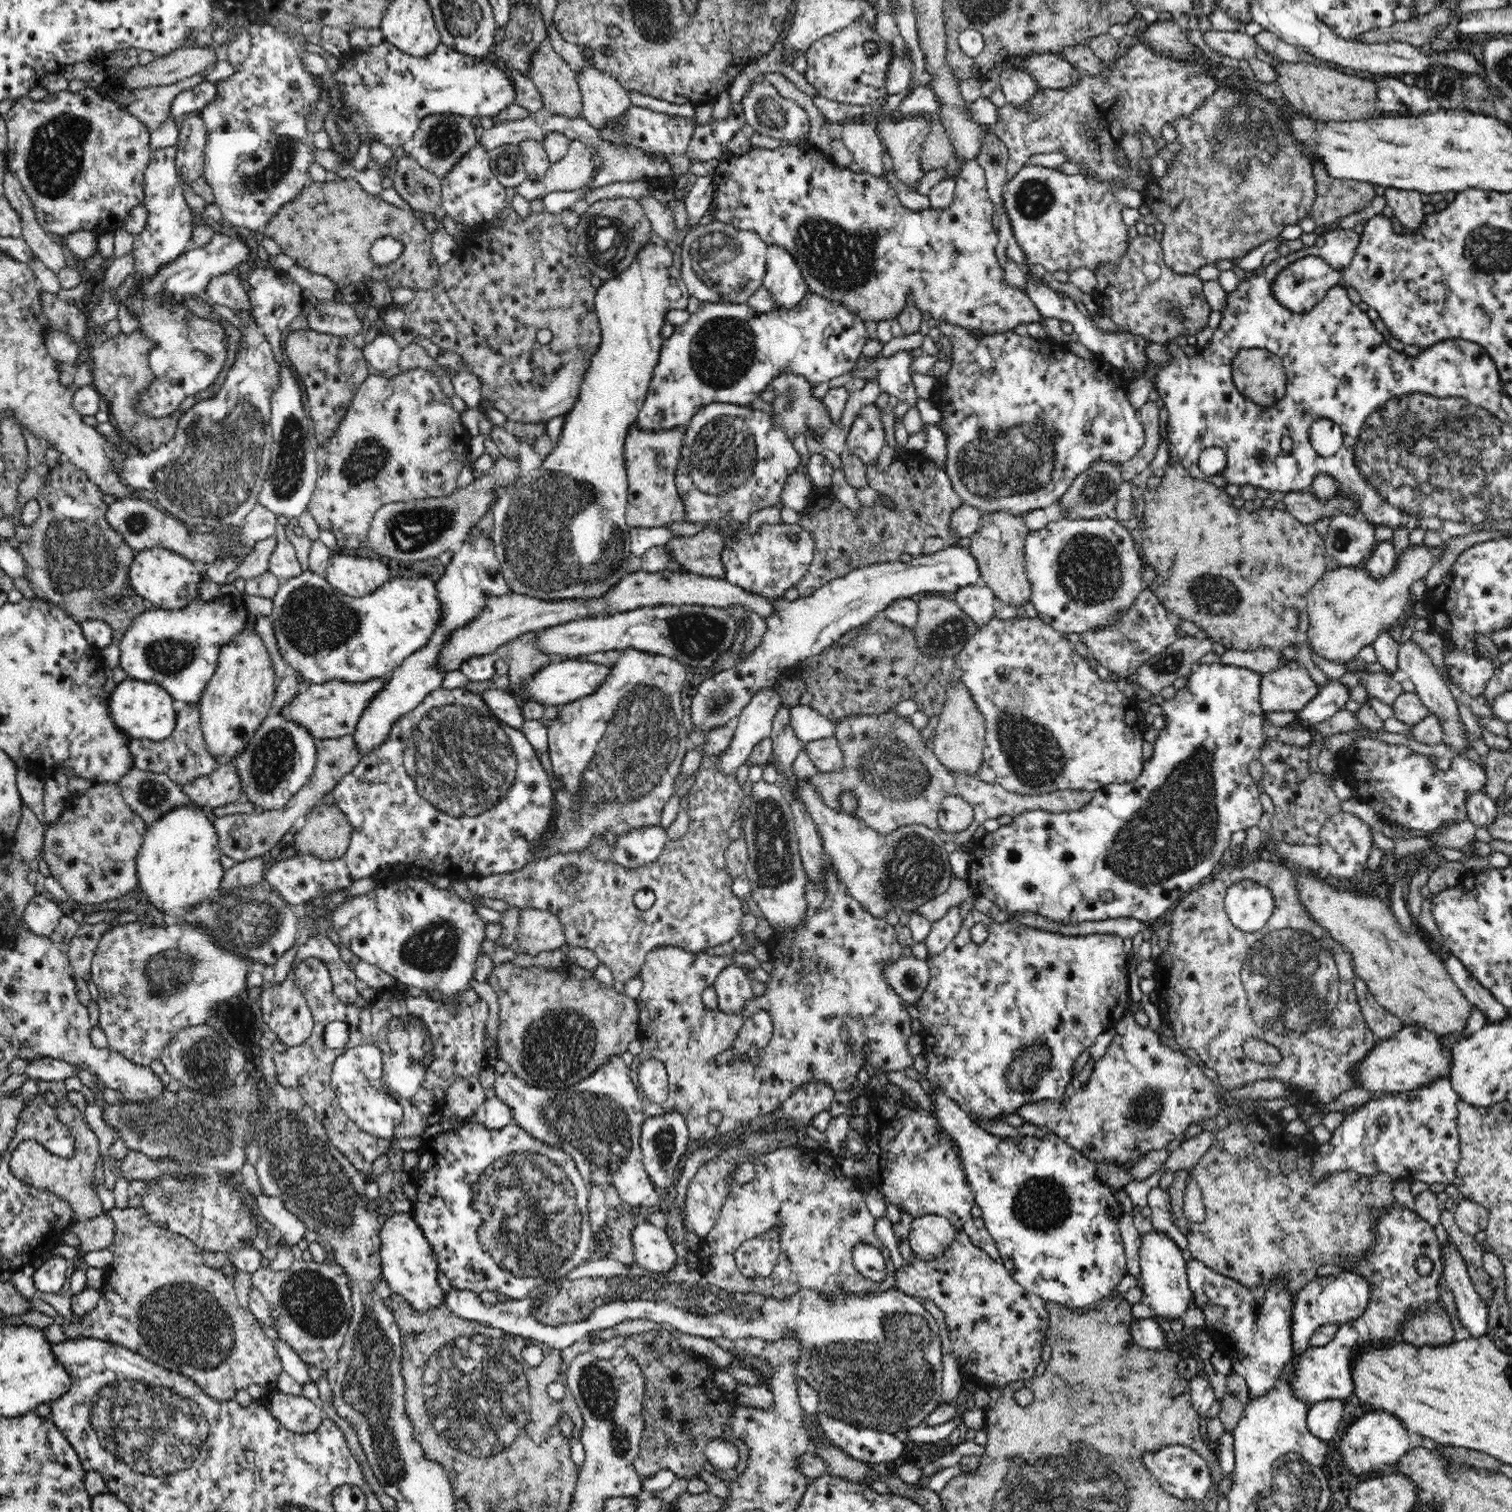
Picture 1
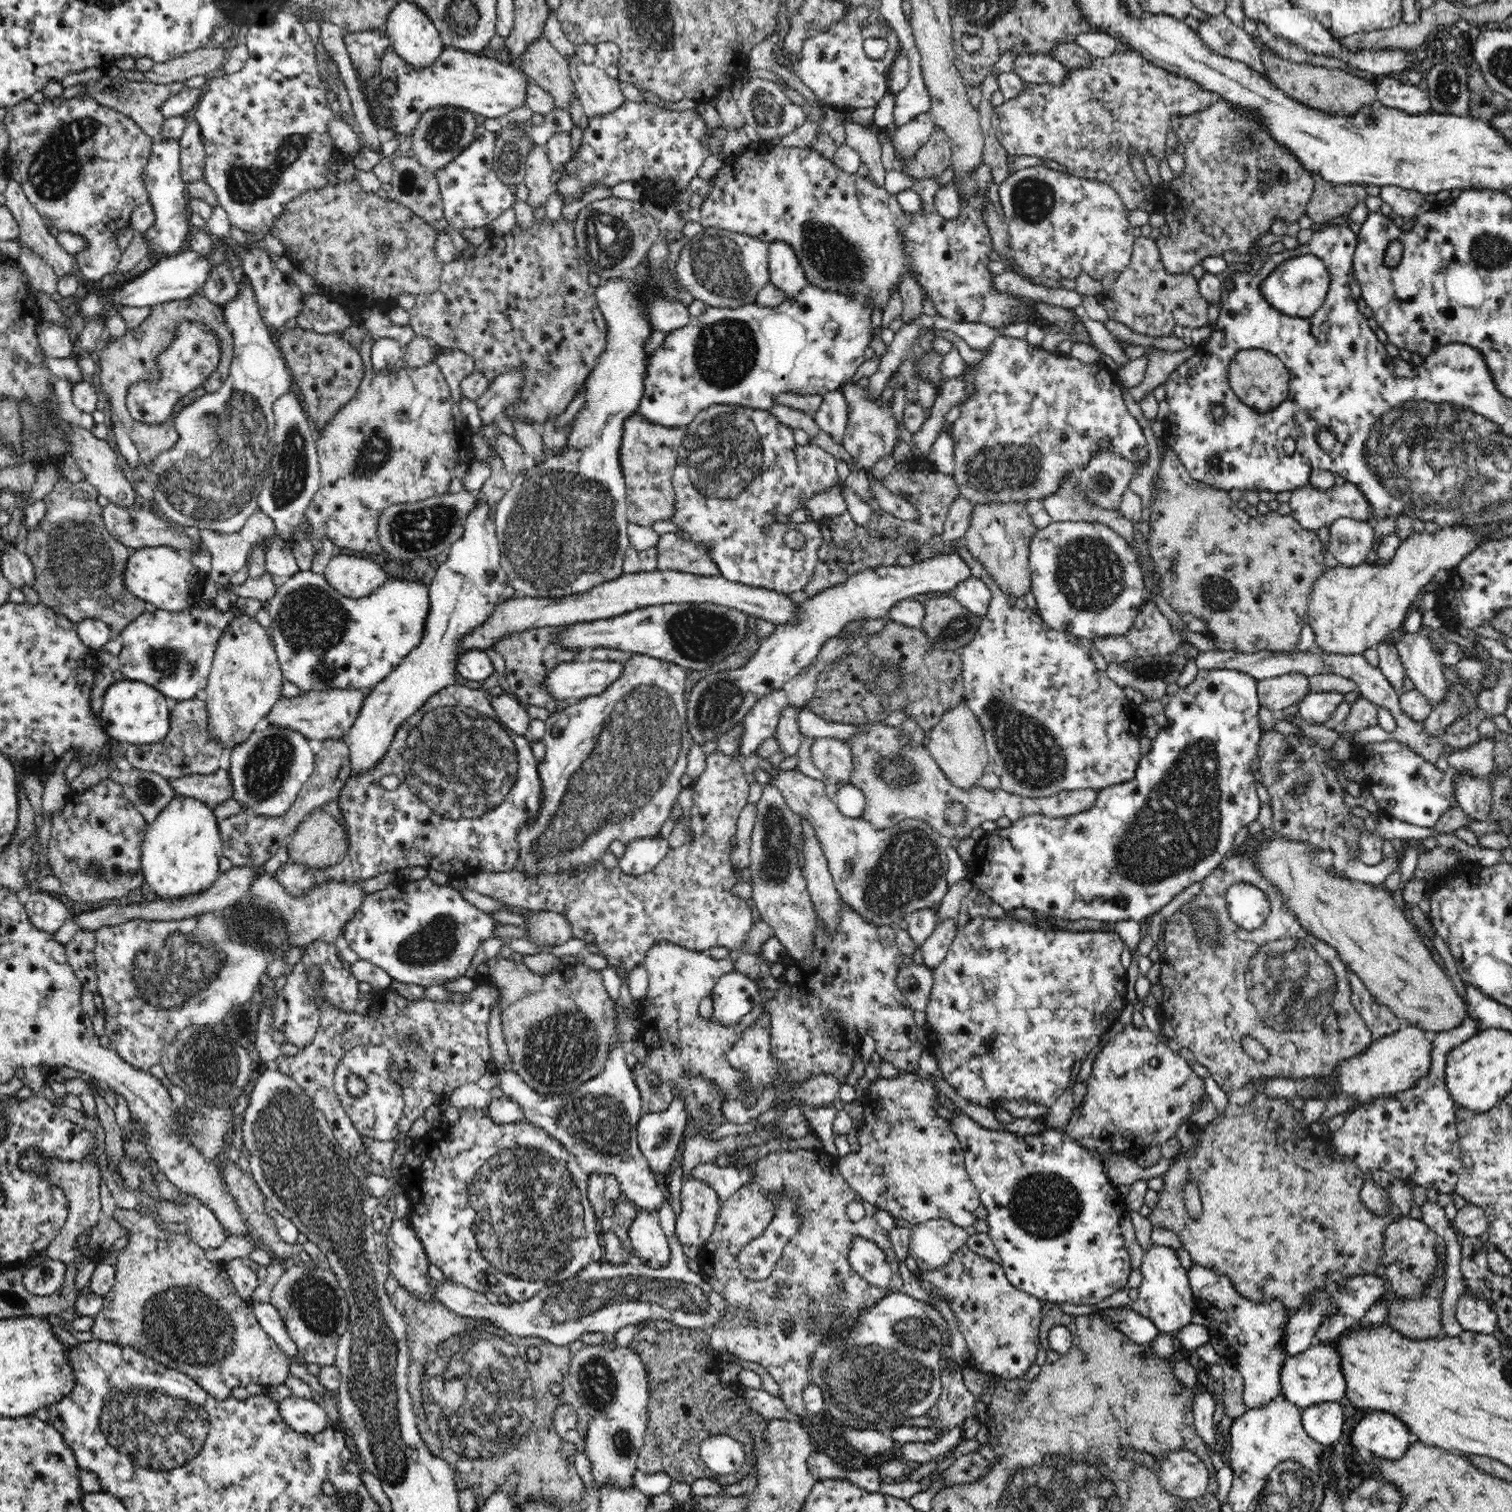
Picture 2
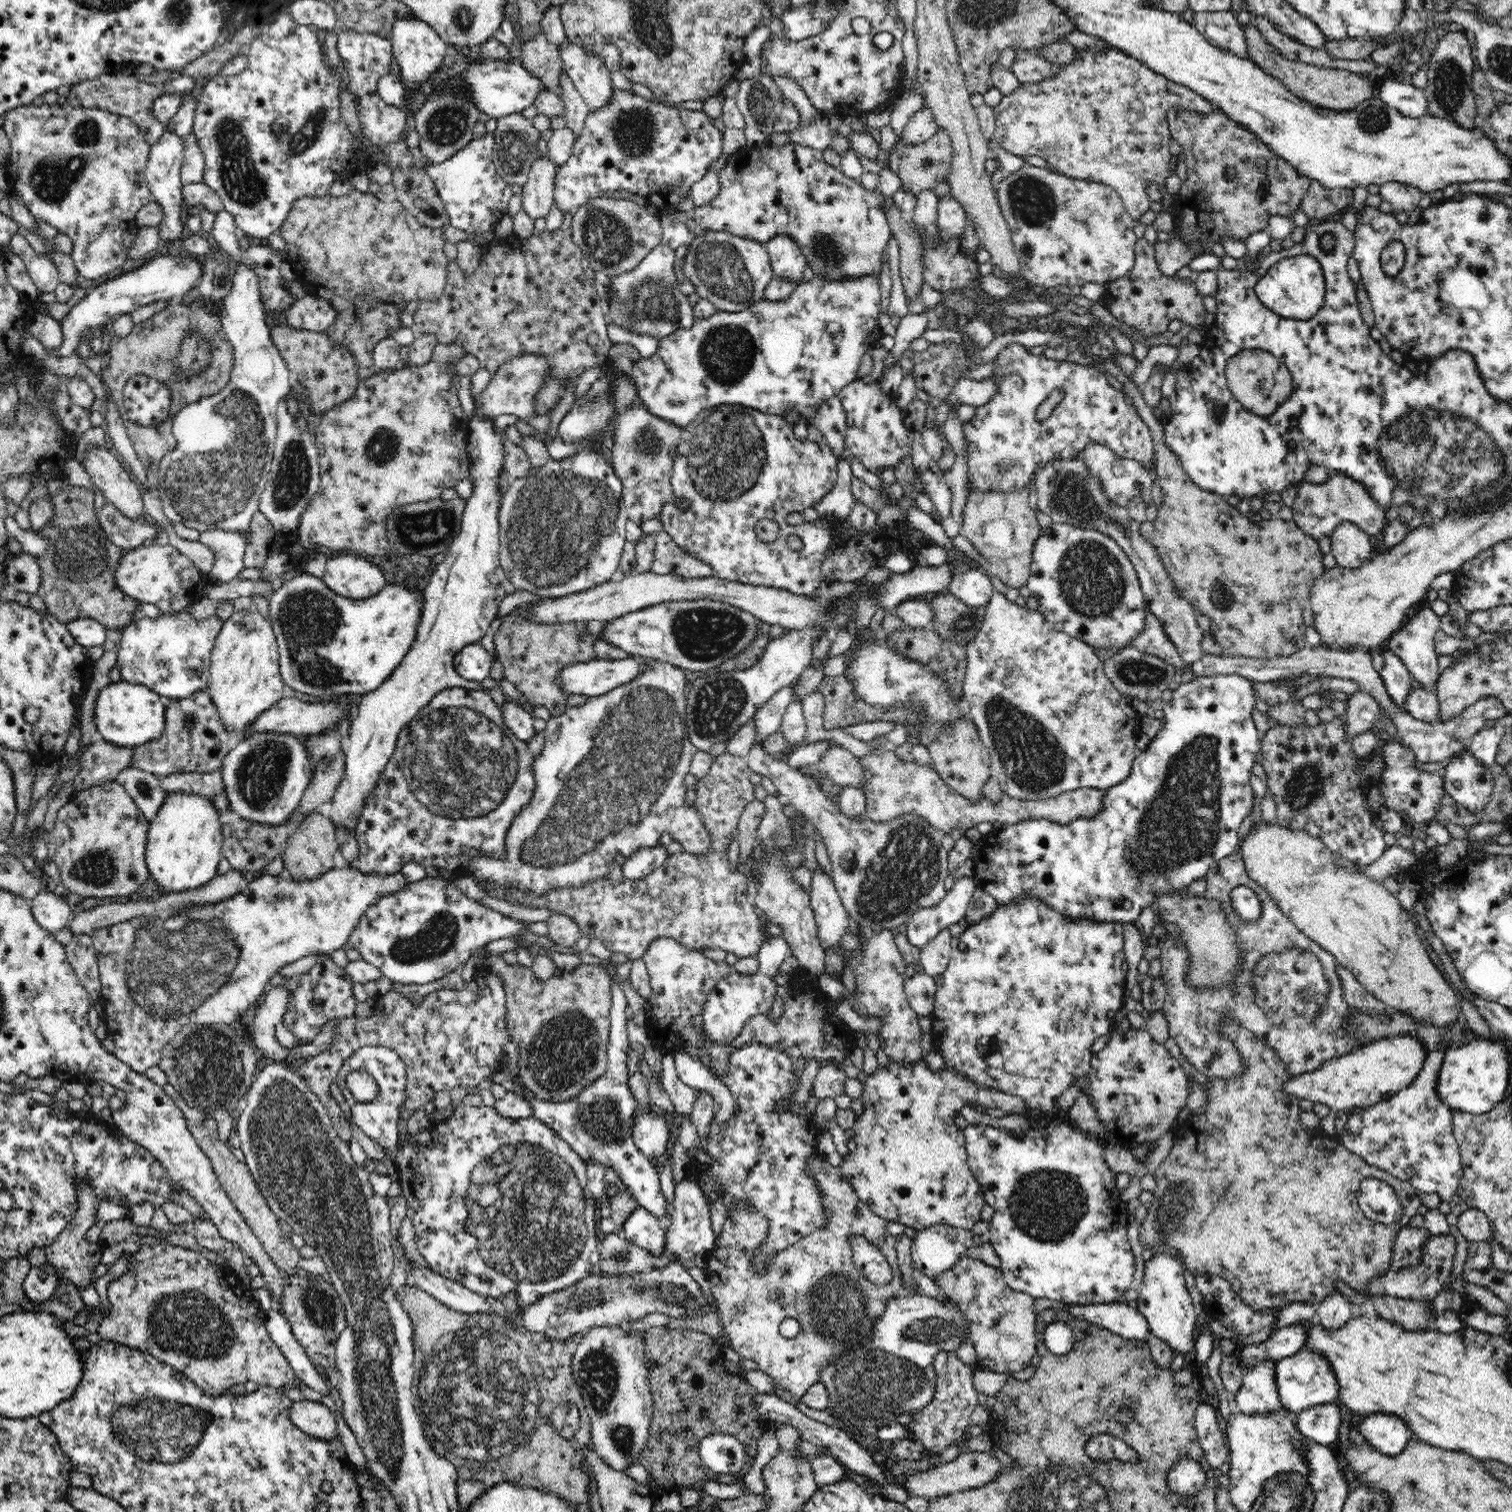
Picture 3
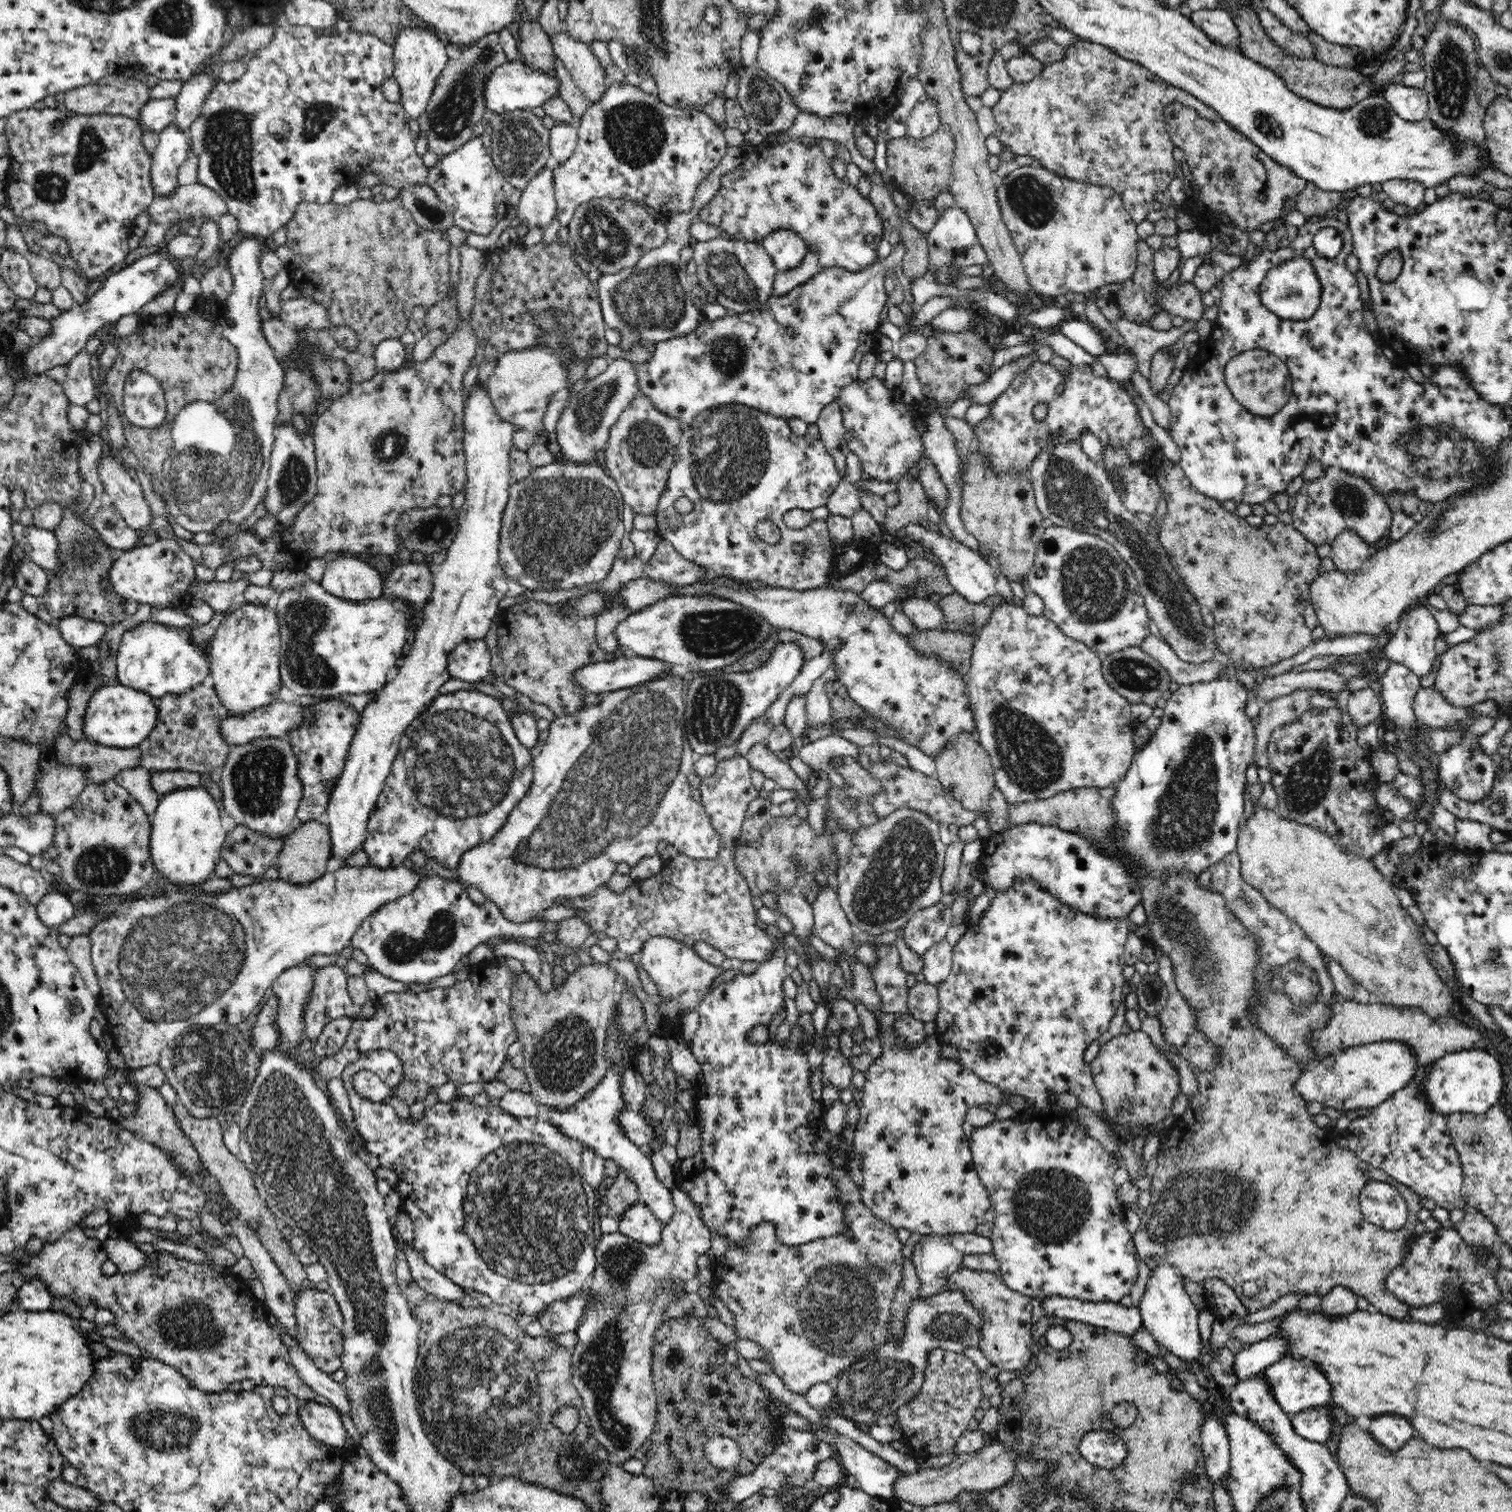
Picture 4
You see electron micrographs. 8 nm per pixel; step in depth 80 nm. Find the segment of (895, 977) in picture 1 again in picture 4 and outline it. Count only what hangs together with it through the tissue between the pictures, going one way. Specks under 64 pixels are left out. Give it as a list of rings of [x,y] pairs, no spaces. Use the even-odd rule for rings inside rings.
[[[920,977],[912,989],[909,989],[908,1012],[922,1023],[934,1022],[939,1011],[939,997],[936,987]]]

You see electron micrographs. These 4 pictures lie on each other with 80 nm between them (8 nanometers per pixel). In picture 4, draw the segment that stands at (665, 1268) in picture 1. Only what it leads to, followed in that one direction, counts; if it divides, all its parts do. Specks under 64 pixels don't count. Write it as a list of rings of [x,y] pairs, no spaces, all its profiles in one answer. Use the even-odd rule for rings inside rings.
[[[634,1203],[619,1220],[619,1232],[646,1246],[656,1246],[663,1231],[661,1220],[644,1203]]]

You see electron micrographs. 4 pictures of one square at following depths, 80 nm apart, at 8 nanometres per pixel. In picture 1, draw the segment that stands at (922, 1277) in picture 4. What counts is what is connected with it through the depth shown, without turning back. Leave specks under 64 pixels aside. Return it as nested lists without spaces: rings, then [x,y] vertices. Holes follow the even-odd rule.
[[[926,1214],[912,1220],[907,1240],[913,1254],[927,1260],[938,1256],[954,1240],[955,1233],[955,1225],[947,1218]]]

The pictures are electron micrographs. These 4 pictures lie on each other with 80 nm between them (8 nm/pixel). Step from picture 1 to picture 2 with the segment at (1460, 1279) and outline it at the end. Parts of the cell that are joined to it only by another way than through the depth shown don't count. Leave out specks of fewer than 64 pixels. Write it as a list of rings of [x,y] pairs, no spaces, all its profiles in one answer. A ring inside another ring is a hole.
[[[1469,1293],[1459,1296],[1455,1313],[1464,1331],[1492,1335],[1497,1330],[1498,1315],[1488,1303],[1475,1299]]]

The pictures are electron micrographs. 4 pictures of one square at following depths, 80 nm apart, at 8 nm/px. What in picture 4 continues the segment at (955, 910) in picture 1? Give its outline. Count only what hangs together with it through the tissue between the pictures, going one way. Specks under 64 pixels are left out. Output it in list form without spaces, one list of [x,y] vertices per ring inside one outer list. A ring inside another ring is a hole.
[[[946,937],[936,942],[921,955],[923,972],[921,977],[925,982],[938,988],[947,976],[950,976],[953,947],[946,941]]]

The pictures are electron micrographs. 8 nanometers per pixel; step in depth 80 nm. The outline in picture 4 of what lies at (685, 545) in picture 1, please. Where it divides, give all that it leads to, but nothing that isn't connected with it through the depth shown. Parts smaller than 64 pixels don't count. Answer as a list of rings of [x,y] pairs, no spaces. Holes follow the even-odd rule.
[[[661,538],[656,551],[644,566],[644,577],[654,578],[654,581],[664,581],[673,586],[686,586],[700,582],[706,574],[696,562],[686,560],[674,546]]]

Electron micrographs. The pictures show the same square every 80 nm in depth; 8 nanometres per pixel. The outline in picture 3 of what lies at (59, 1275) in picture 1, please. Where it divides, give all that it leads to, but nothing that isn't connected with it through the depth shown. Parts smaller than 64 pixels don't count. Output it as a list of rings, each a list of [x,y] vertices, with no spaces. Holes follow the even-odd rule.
[[[46,1261],[39,1268],[31,1268],[29,1274],[24,1279],[23,1291],[30,1302],[46,1302],[46,1300],[48,1300],[52,1294],[54,1294],[56,1287],[59,1285],[60,1280],[58,1277],[58,1271],[56,1271],[56,1269],[54,1269],[54,1267],[52,1267],[52,1265],[48,1264]]]

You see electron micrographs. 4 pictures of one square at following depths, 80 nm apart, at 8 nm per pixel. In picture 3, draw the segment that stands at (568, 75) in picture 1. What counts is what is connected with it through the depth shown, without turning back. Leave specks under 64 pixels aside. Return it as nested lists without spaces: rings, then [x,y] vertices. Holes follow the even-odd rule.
[[[541,31],[534,38],[521,43],[520,48],[516,57],[526,71],[542,80],[548,91],[560,96],[560,76],[564,72],[564,63],[557,45],[550,43]]]

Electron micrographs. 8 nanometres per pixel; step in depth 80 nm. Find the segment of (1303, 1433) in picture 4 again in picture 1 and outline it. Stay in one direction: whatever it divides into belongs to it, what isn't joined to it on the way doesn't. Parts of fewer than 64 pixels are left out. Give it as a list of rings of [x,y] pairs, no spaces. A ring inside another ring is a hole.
[[[1336,1398],[1311,1403],[1306,1415],[1309,1431],[1320,1440],[1334,1440],[1338,1426],[1342,1424],[1342,1410],[1341,1400]]]

